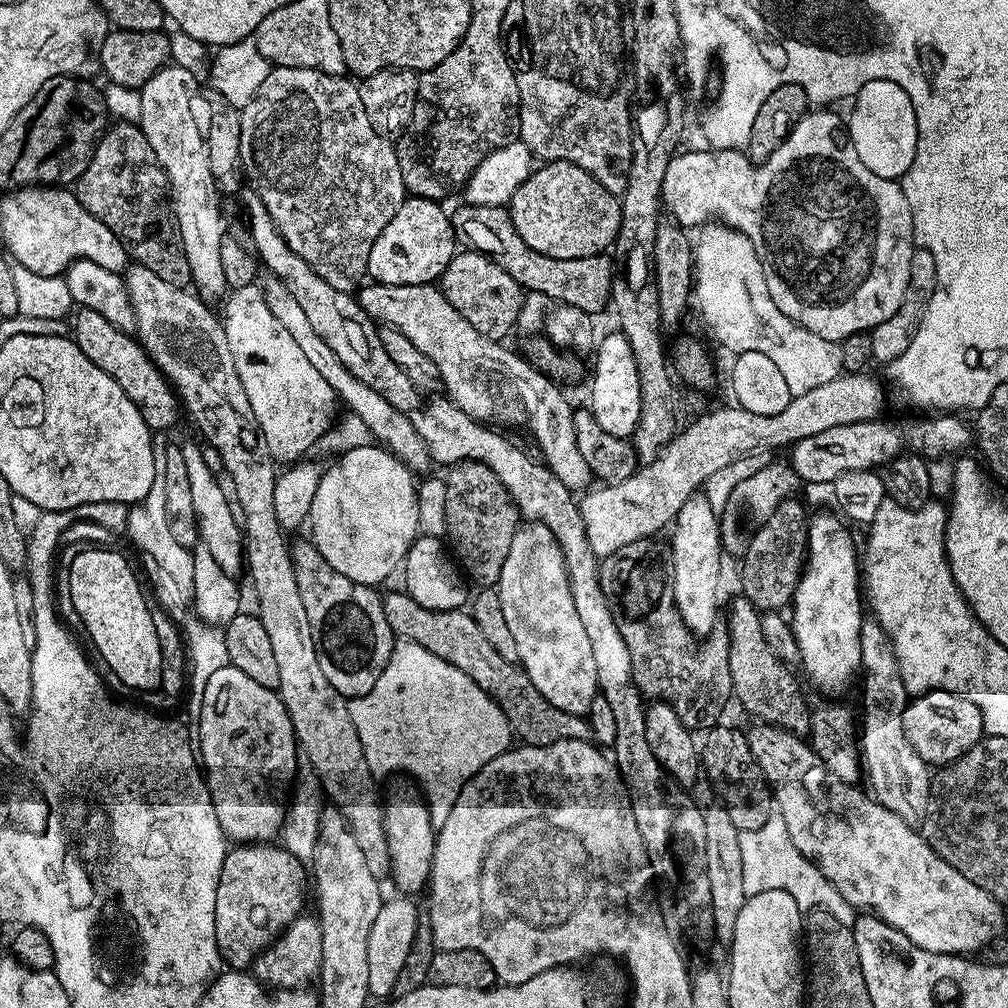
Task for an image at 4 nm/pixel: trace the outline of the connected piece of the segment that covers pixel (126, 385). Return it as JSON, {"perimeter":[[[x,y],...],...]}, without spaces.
{"perimeter":[[[80,308],[77,313],[76,325],[73,326],[71,335],[82,354],[86,354],[86,358],[90,358],[90,362],[94,362],[98,370],[106,370],[106,374],[110,374],[110,378],[114,378],[114,382],[122,386],[126,398],[130,398],[130,402],[138,406],[138,414],[142,414],[148,428],[159,430],[174,427],[180,412],[182,416],[177,393],[168,377],[145,352],[139,339],[135,335],[118,330],[118,326],[106,322],[106,318],[102,318],[102,314],[97,314],[95,310]]]}

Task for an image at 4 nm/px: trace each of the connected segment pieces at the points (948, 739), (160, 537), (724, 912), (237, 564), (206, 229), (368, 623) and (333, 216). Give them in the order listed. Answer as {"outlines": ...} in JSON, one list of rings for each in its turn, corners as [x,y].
{"outlines":[[[[941,688],[909,699],[902,714],[902,730],[906,730],[906,739],[914,748],[914,753],[929,766],[943,766],[962,758],[970,746],[974,746],[986,735],[980,708],[974,706],[970,698]]],[[[153,439],[154,462],[156,463],[156,477],[154,486],[150,486],[150,494],[144,500],[131,505],[128,510],[128,527],[126,536],[129,536],[170,579],[176,583],[176,592],[180,596],[192,598],[194,592],[194,556],[193,549],[182,546],[172,532],[172,521],[166,510],[166,454],[170,447],[169,441]]],[[[713,802],[703,809],[702,826],[706,830],[706,875],[710,877],[710,906],[714,914],[714,936],[724,946],[731,945],[738,914],[747,902],[748,895],[742,879],[742,842],[738,826],[726,814],[723,804]]],[[[181,443],[179,450],[182,458],[186,458],[186,474],[190,474],[190,498],[194,502],[194,514],[196,515],[194,523],[198,529],[199,541],[203,547],[208,548],[218,566],[226,570],[226,574],[230,574],[233,578],[239,577],[246,564],[245,535],[233,505],[229,498],[222,494],[224,484],[221,477],[212,472],[205,462],[202,462],[202,447],[199,443]]],[[[173,63],[156,71],[154,78],[138,90],[142,100],[138,123],[146,142],[150,142],[150,150],[154,150],[156,163],[164,169],[168,179],[172,214],[186,250],[186,262],[190,262],[192,271],[191,287],[205,304],[216,306],[230,291],[221,257],[226,229],[224,216],[220,213],[220,196],[216,193],[218,177],[210,170],[206,136],[192,109],[193,80],[190,70],[182,70]]],[[[304,538],[291,545],[292,562],[296,565],[298,578],[298,594],[302,594],[302,603],[310,622],[310,630],[314,634],[314,650],[318,650],[318,666],[322,666],[322,674],[338,694],[345,698],[365,696],[374,690],[374,682],[386,670],[386,662],[390,662],[390,654],[394,637],[390,625],[386,623],[386,610],[382,610],[382,596],[375,587],[367,584],[355,584],[350,578],[338,574],[322,554],[318,554],[311,539]]],[[[276,66],[269,71],[266,82],[262,82],[255,98],[240,112],[240,164],[242,172],[244,168],[249,182],[252,183],[249,184],[251,191],[256,192],[262,206],[266,206],[274,226],[278,226],[282,238],[286,238],[290,250],[294,250],[298,258],[310,262],[313,270],[322,278],[326,278],[326,282],[330,282],[334,290],[343,292],[352,292],[361,287],[362,281],[368,276],[370,250],[374,250],[374,242],[378,242],[378,234],[386,230],[386,222],[394,218],[398,206],[406,199],[402,170],[398,166],[395,147],[378,134],[374,134],[374,126],[370,126],[370,118],[366,118],[366,110],[362,107],[359,87],[351,82],[353,83],[351,79],[344,76],[322,74],[313,68]]]]}

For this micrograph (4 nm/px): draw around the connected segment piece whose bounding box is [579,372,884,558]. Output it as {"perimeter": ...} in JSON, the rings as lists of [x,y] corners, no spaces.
{"perimeter":[[[864,372],[841,374],[834,382],[826,382],[815,390],[806,390],[806,394],[792,397],[786,410],[778,410],[778,414],[750,414],[750,410],[739,406],[732,408],[716,408],[705,416],[700,416],[689,428],[681,427],[672,441],[660,451],[658,458],[643,466],[637,467],[636,473],[626,482],[604,484],[593,487],[583,493],[579,501],[582,522],[586,526],[586,538],[598,558],[614,554],[614,550],[622,550],[630,542],[647,540],[655,537],[659,528],[667,529],[676,519],[686,501],[697,490],[703,489],[710,474],[716,473],[722,466],[730,466],[742,461],[743,456],[751,452],[764,452],[767,448],[784,448],[797,444],[802,438],[810,438],[810,434],[822,434],[822,430],[830,430],[833,426],[846,426],[850,422],[866,422],[875,420],[884,408],[884,388]]]}

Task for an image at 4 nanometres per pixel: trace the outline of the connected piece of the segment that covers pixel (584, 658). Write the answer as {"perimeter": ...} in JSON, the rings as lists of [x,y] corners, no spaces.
{"perimeter":[[[519,525],[503,563],[498,591],[503,615],[518,646],[519,665],[538,686],[538,694],[566,714],[587,717],[598,695],[594,650],[590,650],[590,637],[574,606],[564,552],[546,525]]]}

